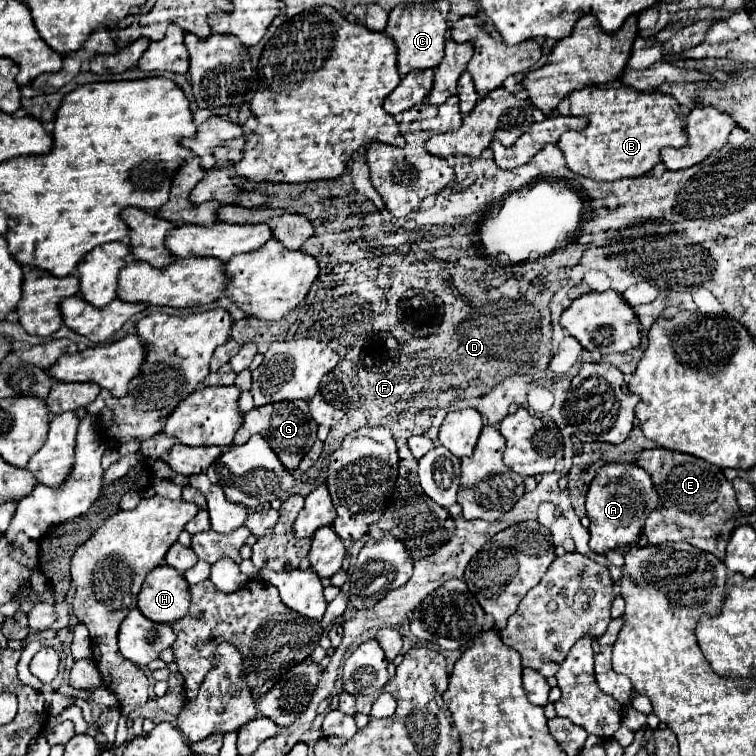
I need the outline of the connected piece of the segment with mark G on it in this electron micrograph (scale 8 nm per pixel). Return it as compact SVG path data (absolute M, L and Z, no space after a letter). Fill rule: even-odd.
M303 400L277 402L277 404L265 404L265 406L245 412L241 430L237 430L233 442L243 444L253 434L261 434L269 442L273 452L279 456L283 466L287 466L287 470L295 470L299 466L301 458L307 454L309 446L313 446L313 442L317 440L317 424L309 414L307 402L303 402Z

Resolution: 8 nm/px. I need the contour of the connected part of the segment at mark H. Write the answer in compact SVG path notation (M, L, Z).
M167 564L153 568L141 588L139 610L153 622L175 622L189 610L189 584Z

